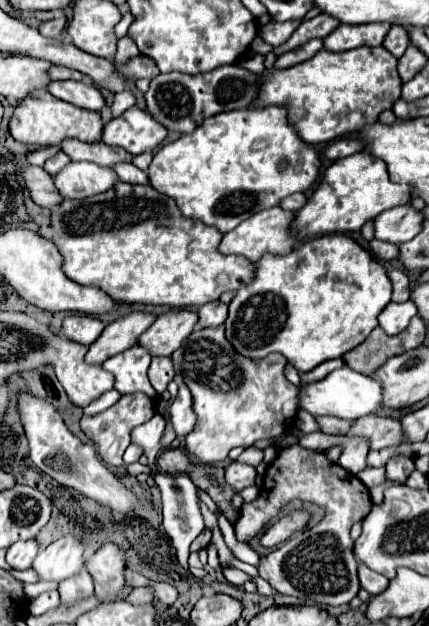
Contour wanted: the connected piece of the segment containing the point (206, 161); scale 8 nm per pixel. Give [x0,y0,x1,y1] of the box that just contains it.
[147,105,321,233]

